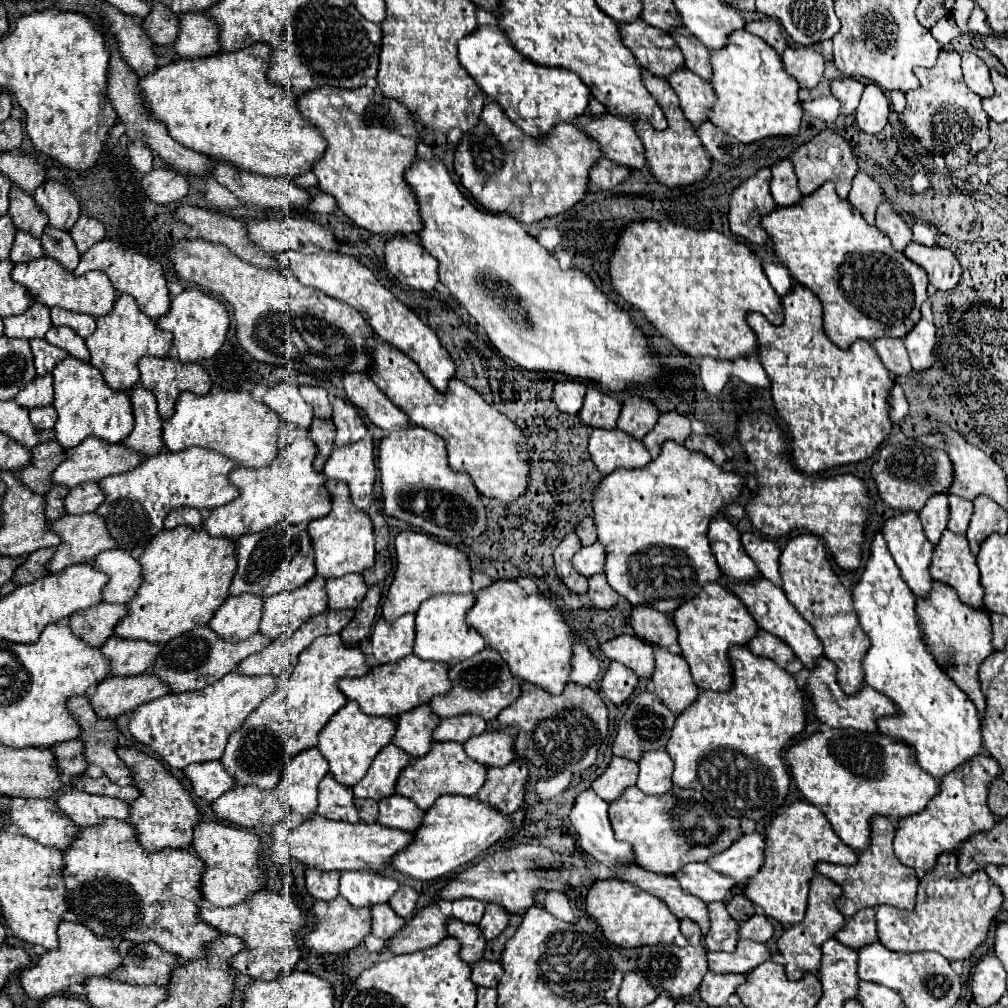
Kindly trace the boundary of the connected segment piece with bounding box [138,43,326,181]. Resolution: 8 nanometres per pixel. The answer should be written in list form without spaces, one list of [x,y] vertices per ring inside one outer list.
[[[254,43],[236,53],[220,53],[204,59],[178,59],[170,65],[164,65],[152,73],[152,77],[144,77],[138,81],[140,91],[144,93],[146,107],[150,113],[168,125],[168,133],[186,147],[214,157],[230,161],[232,165],[266,175],[266,177],[286,177],[294,181],[298,175],[312,171],[314,163],[326,151],[326,139],[320,135],[316,127],[308,119],[304,119],[298,111],[298,97],[292,89],[278,89],[276,83],[270,83],[266,77],[270,65],[272,49],[264,43]]]

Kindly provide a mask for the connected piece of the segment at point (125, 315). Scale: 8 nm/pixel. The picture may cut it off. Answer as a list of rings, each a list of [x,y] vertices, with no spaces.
[[[120,295],[116,299],[114,309],[96,319],[98,327],[96,331],[86,339],[86,345],[90,349],[90,363],[102,371],[104,381],[116,389],[116,391],[128,391],[138,383],[138,359],[144,355],[154,355],[154,357],[166,357],[170,347],[172,347],[172,333],[162,331],[154,325],[150,317],[146,317],[134,297],[130,295]]]

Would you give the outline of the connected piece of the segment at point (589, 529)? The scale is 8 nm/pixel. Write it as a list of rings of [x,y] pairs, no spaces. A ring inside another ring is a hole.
[[[592,517],[584,519],[584,521],[578,525],[576,535],[580,537],[582,545],[592,545],[592,543],[596,543],[598,537],[596,537],[596,525],[594,525],[594,519],[592,519]]]

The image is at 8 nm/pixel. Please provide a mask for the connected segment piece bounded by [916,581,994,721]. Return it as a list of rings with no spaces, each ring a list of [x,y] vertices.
[[[934,581],[932,593],[928,599],[916,603],[916,613],[922,621],[924,637],[928,643],[930,653],[940,663],[942,671],[972,699],[972,703],[978,709],[978,717],[982,721],[986,713],[986,697],[980,691],[980,677],[978,667],[986,657],[994,653],[992,645],[992,625],[986,615],[986,611],[970,609],[968,605],[960,603],[954,589],[948,589],[948,585],[938,585],[940,581]]]

